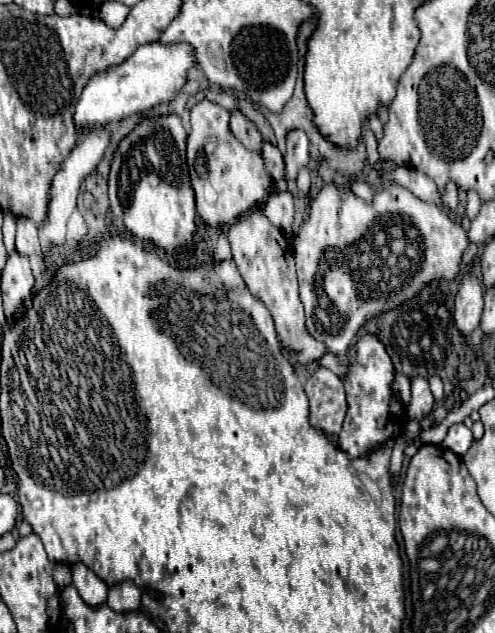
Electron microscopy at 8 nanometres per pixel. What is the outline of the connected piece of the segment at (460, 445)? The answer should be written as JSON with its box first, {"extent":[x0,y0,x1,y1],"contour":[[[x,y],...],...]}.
{"extent":[442,423,474,455],"contour":[[[460,423],[460,425],[450,427],[446,439],[442,441],[442,447],[454,451],[456,455],[464,455],[470,449],[472,441],[474,441],[472,439],[472,429],[468,429],[464,423]]]}

